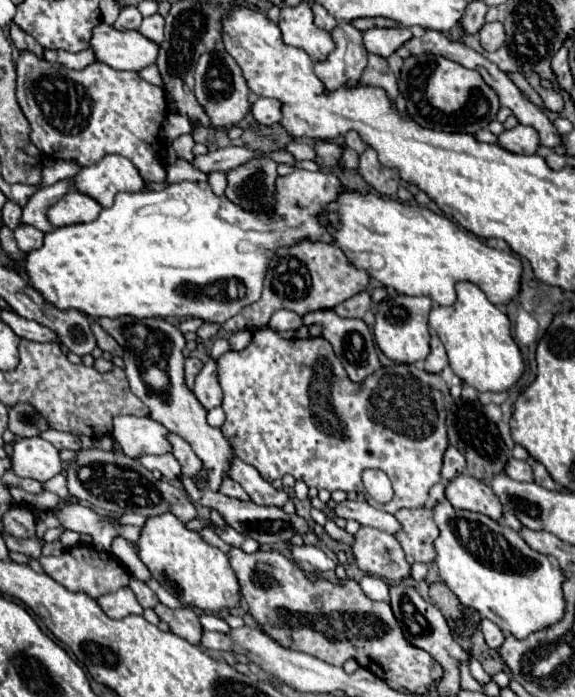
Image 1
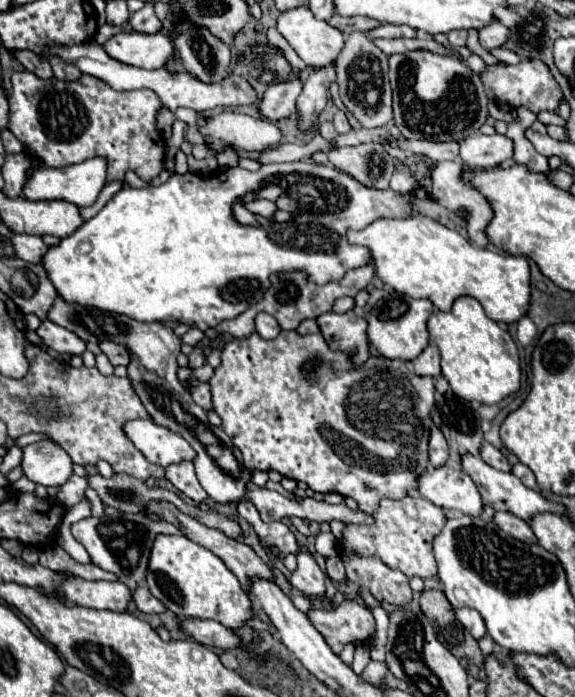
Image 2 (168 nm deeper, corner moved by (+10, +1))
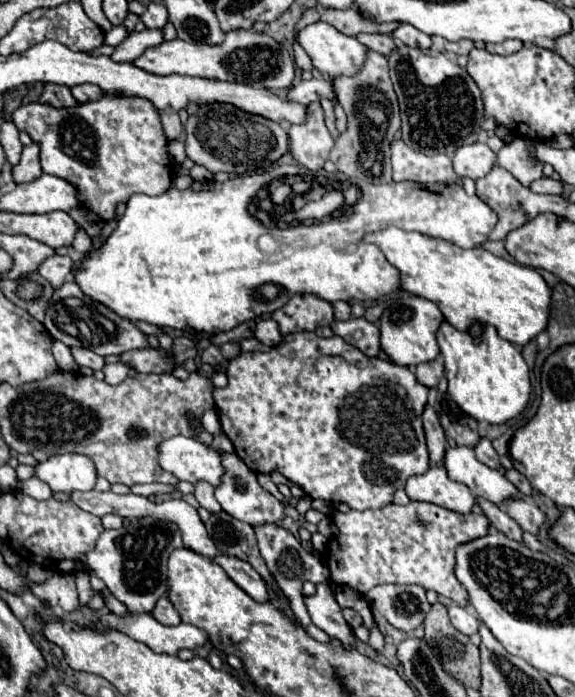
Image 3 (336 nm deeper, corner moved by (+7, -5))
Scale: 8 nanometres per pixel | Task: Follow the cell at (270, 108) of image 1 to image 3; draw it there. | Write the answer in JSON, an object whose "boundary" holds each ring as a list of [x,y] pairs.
{"boundary":[[[309,79],[309,81],[301,81],[297,85],[293,85],[287,93],[287,99],[297,101],[297,103],[311,103],[311,101],[319,101],[323,97],[331,99],[333,93],[333,83],[329,81],[319,81],[319,79]]]}

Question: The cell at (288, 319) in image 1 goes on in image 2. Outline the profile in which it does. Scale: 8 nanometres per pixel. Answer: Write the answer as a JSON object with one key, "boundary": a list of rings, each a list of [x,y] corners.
{"boundary":[[[258,313],[258,317],[256,317],[256,331],[264,339],[276,339],[278,333],[280,333],[280,325],[278,325],[278,321],[272,315]]]}

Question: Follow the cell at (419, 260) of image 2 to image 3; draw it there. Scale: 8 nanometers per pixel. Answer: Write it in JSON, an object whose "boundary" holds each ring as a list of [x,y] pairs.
{"boundary":[[[397,227],[369,233],[363,241],[377,245],[387,261],[401,273],[403,291],[433,301],[443,317],[459,331],[471,329],[473,335],[479,337],[477,323],[489,323],[503,339],[523,347],[547,327],[551,291],[533,267],[499,259],[483,247],[463,249],[445,239],[417,231],[407,233]]]}

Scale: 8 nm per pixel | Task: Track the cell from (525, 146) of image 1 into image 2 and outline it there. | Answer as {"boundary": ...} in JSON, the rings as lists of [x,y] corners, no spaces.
{"boundary":[[[472,133],[460,143],[460,159],[472,169],[494,169],[496,165],[510,163],[512,141],[504,135]]]}

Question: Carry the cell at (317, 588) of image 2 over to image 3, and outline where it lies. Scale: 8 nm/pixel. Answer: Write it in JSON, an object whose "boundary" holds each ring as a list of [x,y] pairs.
{"boundary":[[[319,583],[315,595],[305,595],[305,605],[311,615],[311,621],[323,629],[327,635],[331,635],[337,641],[351,643],[351,629],[343,619],[341,607],[335,601],[335,591],[333,585]]]}

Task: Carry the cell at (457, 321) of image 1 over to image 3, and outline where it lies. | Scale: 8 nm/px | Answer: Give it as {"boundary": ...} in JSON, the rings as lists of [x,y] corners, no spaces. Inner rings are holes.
{"boundary":[[[443,321],[437,331],[437,343],[445,361],[449,395],[467,415],[485,423],[505,423],[525,409],[531,393],[529,367],[521,351],[501,339],[495,327],[481,325],[481,341],[475,341],[469,331],[459,331]],[[441,335],[445,345],[441,345]]]}

